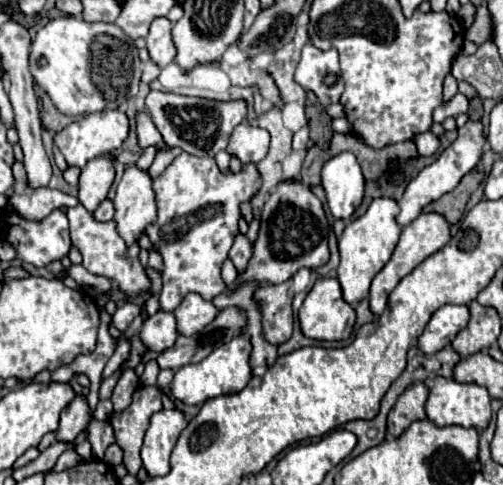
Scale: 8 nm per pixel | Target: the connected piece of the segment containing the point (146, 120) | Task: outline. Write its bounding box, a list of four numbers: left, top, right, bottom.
[137,113,165,149]

